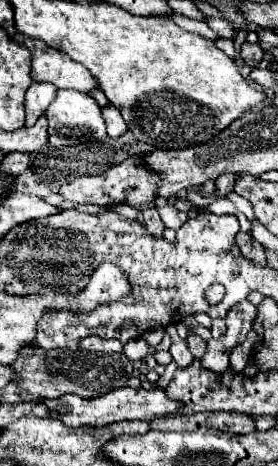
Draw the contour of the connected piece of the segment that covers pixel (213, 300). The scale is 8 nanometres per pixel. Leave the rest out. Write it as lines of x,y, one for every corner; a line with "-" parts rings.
218,283
212,284
205,292
205,298
210,305
218,304
225,295
225,289

